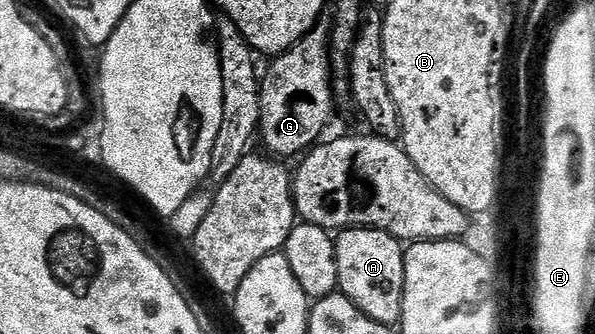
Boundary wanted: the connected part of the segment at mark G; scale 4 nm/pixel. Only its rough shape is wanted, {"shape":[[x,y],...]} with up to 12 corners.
{"shape":[[331,24],[261,76],[260,143],[301,156],[334,115]]}

